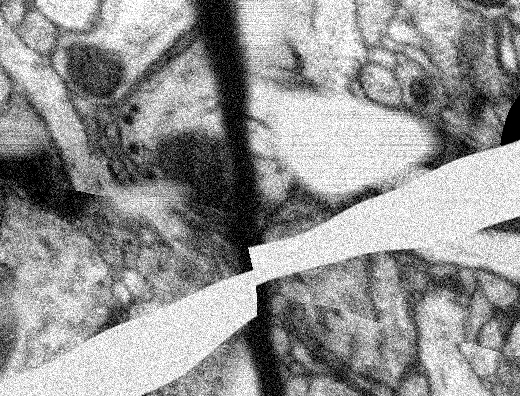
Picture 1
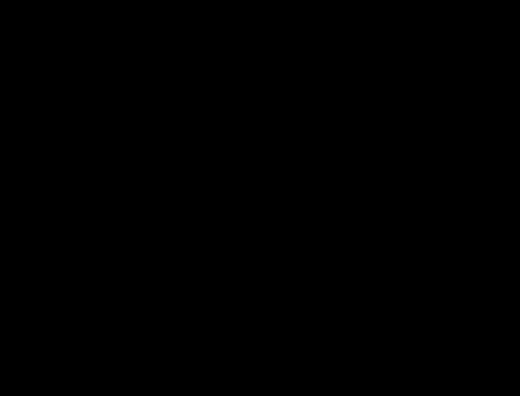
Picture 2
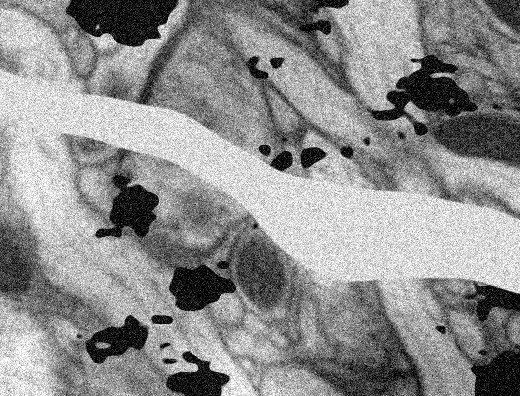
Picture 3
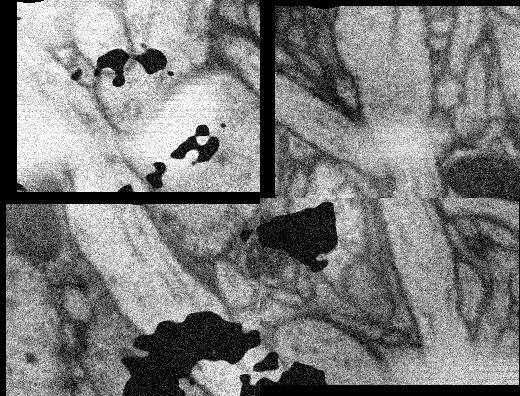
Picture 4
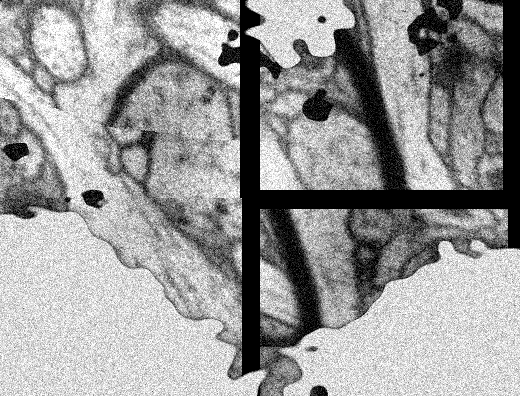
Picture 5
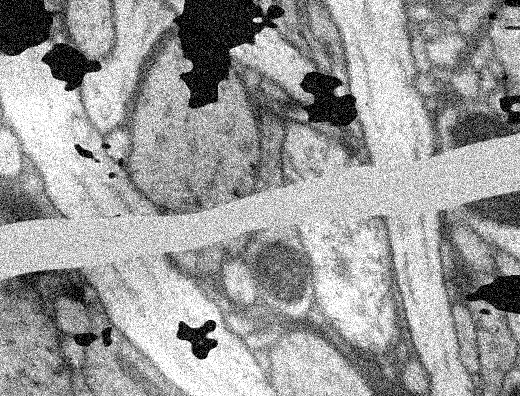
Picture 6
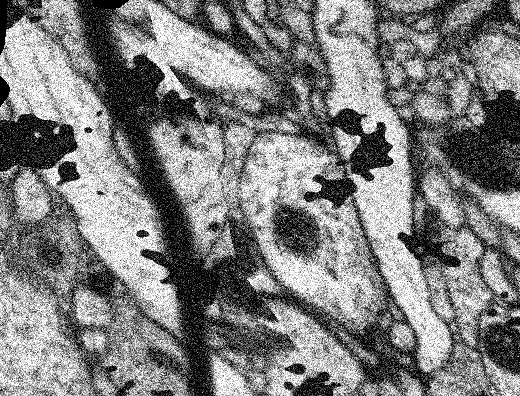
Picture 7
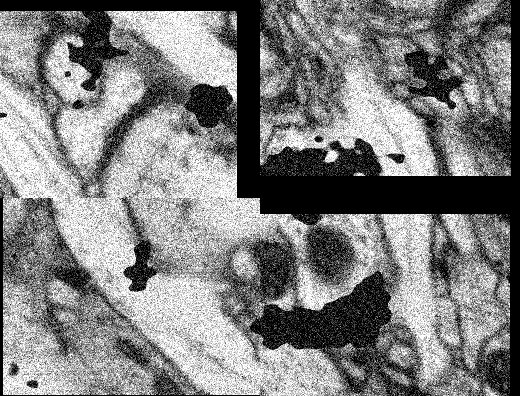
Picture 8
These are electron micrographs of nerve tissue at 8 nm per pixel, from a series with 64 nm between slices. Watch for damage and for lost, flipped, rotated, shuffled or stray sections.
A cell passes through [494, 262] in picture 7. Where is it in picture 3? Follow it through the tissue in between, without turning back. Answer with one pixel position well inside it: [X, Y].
[519, 331]

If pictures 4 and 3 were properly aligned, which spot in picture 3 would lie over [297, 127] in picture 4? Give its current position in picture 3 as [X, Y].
[273, 78]

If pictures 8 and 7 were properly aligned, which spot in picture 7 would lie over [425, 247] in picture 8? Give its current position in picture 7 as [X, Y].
[404, 215]

